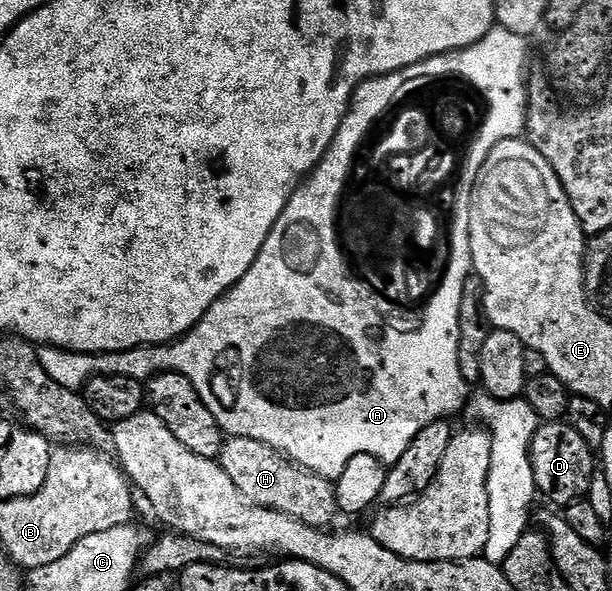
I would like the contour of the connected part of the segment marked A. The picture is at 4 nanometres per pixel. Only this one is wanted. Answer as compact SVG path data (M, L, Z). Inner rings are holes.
M496 26L473 46L430 56L401 71L367 80L351 97L329 150L292 194L281 218L277 218L271 227L269 238L265 246L261 246L253 266L249 266L247 273L222 298L213 302L197 326L170 344L153 344L150 348L124 352L67 352L64 348L43 346L39 348L39 361L45 374L49 374L53 382L65 386L65 390L79 392L98 376L124 376L146 382L162 372L180 372L193 382L197 394L201 394L201 402L209 406L209 414L217 418L228 437L244 436L265 442L302 468L332 482L343 473L349 458L357 458L357 454L369 454L385 466L398 462L419 431L435 420L451 418L462 406L463 395L469 392L457 362L459 284L455 284L455 288L447 284L447 280L455 280L455 276L451 276L451 263L444 259L440 276L431 284L431 292L419 296L419 300L427 304L427 308L423 308L423 312L427 312L426 324L391 324L391 320L387 320L387 300L379 300L367 284L349 278L335 250L331 210L336 193L351 168L355 148L361 146L365 138L369 122L387 106L401 84L423 74L461 72L479 84L487 92L491 104L491 122L483 132L495 132L495 128L520 128L525 132L527 44L528 37Z

